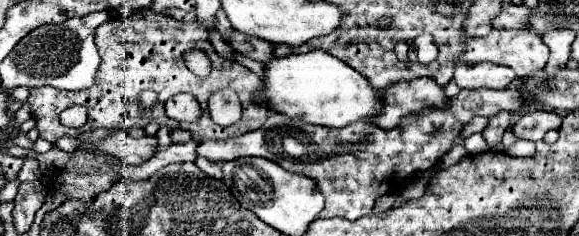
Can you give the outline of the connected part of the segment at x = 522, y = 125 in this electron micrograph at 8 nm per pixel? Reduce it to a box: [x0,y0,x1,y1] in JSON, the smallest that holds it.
[512,109,562,141]

